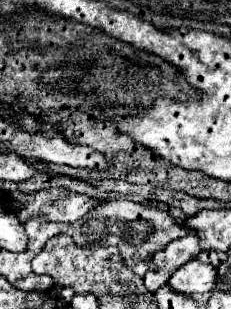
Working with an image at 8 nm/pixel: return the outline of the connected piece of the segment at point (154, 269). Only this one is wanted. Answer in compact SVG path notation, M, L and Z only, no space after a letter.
M188 233L176 241L170 241L166 245L166 249L154 253L154 257L148 265L148 273L144 275L146 289L150 293L160 289L168 281L168 277L180 265L184 265L184 261L194 259L198 253L200 253L200 245L198 245L198 237L194 233Z

